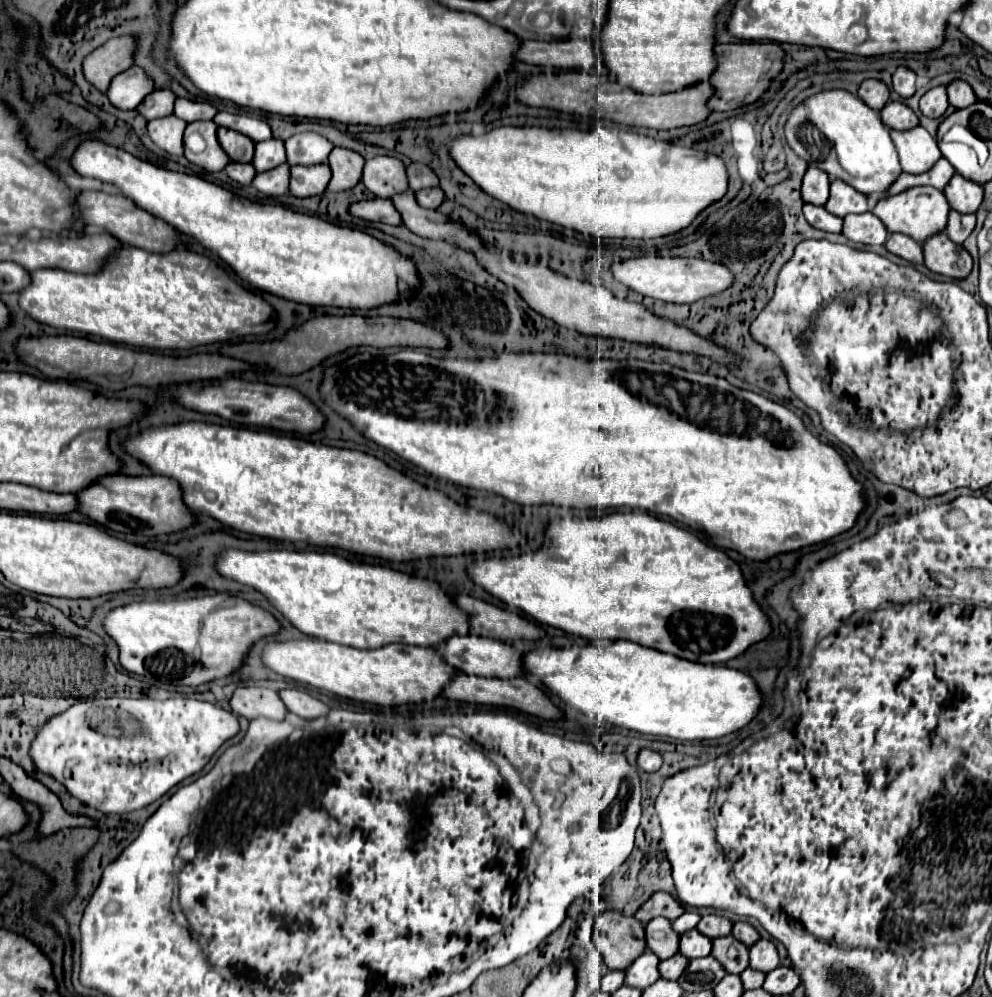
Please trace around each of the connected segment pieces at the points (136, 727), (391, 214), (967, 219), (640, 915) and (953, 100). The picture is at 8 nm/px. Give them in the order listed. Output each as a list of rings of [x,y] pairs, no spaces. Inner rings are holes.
[[[96,698],[76,702],[66,712],[50,716],[44,726],[36,730],[30,758],[42,774],[66,786],[66,790],[86,806],[102,814],[122,814],[156,802],[172,786],[200,772],[212,754],[228,738],[238,734],[238,718],[212,702],[196,698]]]
[[[374,198],[374,200],[364,200],[364,202],[354,202],[350,204],[348,212],[356,218],[362,220],[370,220],[370,222],[384,222],[384,224],[402,224],[400,214],[394,210],[392,200],[382,200],[382,198]]]
[[[950,210],[948,224],[946,224],[946,236],[952,242],[962,244],[970,236],[974,226],[976,226],[976,216],[974,214],[958,214],[956,210]]]
[[[658,892],[648,898],[648,902],[642,906],[640,912],[634,914],[634,918],[640,920],[642,924],[646,924],[648,920],[654,920],[658,916],[664,916],[668,920],[676,920],[682,912],[684,912],[684,908],[674,896],[670,896],[666,892]]]
[[[952,80],[946,86],[946,90],[948,90],[948,100],[954,108],[964,108],[964,106],[970,106],[972,102],[976,102],[976,96],[966,80]]]

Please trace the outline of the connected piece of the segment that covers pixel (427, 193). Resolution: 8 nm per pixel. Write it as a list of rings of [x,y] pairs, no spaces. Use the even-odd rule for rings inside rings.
[[[428,188],[424,192],[418,192],[418,204],[424,208],[438,208],[444,200],[444,192],[440,188]]]

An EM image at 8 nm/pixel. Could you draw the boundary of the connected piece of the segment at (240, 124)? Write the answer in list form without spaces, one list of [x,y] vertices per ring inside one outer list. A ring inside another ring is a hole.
[[[218,112],[214,116],[216,126],[224,126],[230,130],[236,130],[248,138],[252,138],[254,142],[262,142],[272,138],[272,130],[268,126],[268,122],[254,118],[254,116],[242,116],[242,114],[230,114],[230,112]]]

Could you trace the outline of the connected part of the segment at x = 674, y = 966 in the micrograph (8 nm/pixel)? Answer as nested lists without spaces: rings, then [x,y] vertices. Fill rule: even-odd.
[[[674,954],[672,958],[662,960],[658,964],[658,970],[664,980],[678,980],[678,976],[684,972],[686,964],[688,964],[688,958],[684,958],[682,954]]]

